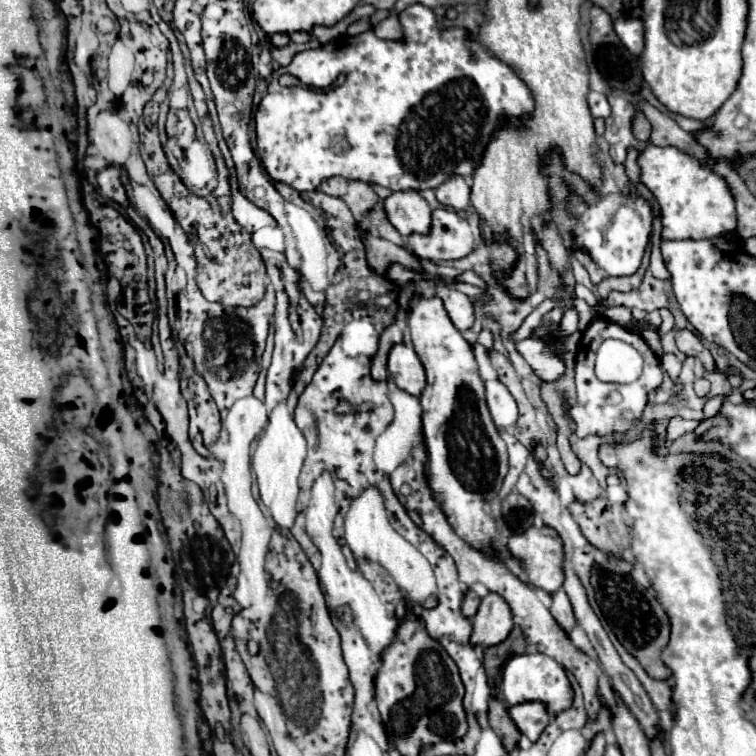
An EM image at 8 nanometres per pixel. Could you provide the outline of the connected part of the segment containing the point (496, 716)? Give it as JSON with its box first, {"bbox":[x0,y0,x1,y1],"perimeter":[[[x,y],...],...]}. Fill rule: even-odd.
{"bbox":[488,699,520,753],"perimeter":[[[490,699],[488,719],[490,719],[492,731],[502,739],[504,749],[506,749],[508,753],[514,751],[516,745],[518,745],[518,741],[520,741],[520,731],[516,729],[516,725],[512,723],[512,719],[508,717],[506,707],[504,707],[498,699]]]}

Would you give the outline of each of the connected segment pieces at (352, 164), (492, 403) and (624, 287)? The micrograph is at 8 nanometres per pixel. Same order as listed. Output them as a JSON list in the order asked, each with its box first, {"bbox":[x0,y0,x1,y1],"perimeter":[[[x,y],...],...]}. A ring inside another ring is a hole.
[{"bbox":[256,3,534,191],"perimeter":[[[420,3],[406,7],[398,15],[398,19],[402,25],[402,39],[378,39],[374,35],[374,31],[366,31],[366,33],[360,33],[356,37],[342,35],[342,37],[334,39],[332,45],[328,45],[328,49],[340,49],[340,57],[344,57],[346,81],[340,87],[322,89],[322,91],[308,89],[308,87],[282,87],[278,83],[278,77],[282,73],[274,71],[272,81],[268,85],[268,91],[256,109],[256,149],[258,149],[260,161],[266,169],[266,173],[272,177],[272,181],[286,183],[296,191],[316,191],[328,177],[338,175],[338,177],[344,177],[350,181],[364,181],[370,185],[382,185],[382,187],[392,189],[392,191],[404,191],[404,189],[426,191],[426,189],[440,187],[440,185],[444,185],[444,181],[458,177],[458,175],[470,177],[476,171],[476,165],[480,165],[488,141],[492,141],[494,133],[504,123],[514,123],[514,125],[524,127],[524,121],[528,117],[532,117],[534,101],[532,101],[532,91],[528,89],[528,85],[524,85],[524,81],[520,81],[520,77],[516,77],[516,73],[508,65],[504,65],[504,61],[500,61],[498,57],[492,57],[492,53],[488,53],[488,49],[484,49],[484,45],[480,41],[472,39],[466,29],[462,29],[462,27],[448,27],[448,29],[438,27],[434,11],[420,5]]]},{"bbox":[486,381,518,429],"perimeter":[[[486,381],[486,401],[498,429],[510,429],[518,421],[516,401],[500,381]]]},{"bbox":[598,239,652,300],"perimeter":[[[650,239],[640,269],[638,269],[634,275],[628,275],[628,277],[606,277],[606,279],[598,285],[598,293],[600,293],[602,300],[607,298],[608,291],[612,291],[612,289],[616,289],[616,291],[634,291],[634,289],[640,287],[640,283],[642,283],[642,279],[644,279],[644,273],[646,273],[649,266],[651,247],[652,243]]]}]

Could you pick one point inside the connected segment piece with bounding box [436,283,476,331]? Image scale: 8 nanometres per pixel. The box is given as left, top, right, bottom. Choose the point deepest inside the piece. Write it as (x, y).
(460, 308)

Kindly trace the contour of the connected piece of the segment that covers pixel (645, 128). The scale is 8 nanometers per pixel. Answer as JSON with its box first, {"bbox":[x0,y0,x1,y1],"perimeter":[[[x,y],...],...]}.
{"bbox":[632,115,650,141],"perimeter":[[[642,115],[640,119],[632,119],[632,133],[638,141],[648,141],[650,137],[650,123],[646,121],[646,117]]]}

